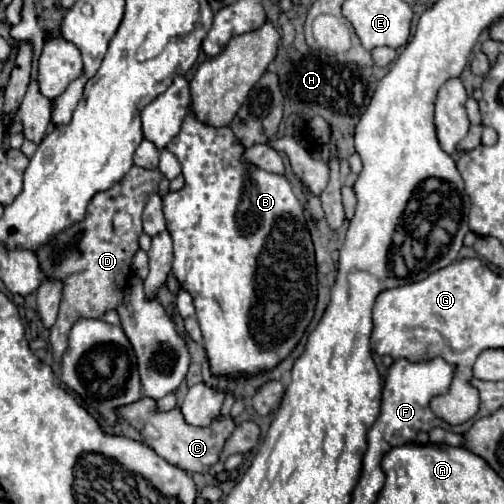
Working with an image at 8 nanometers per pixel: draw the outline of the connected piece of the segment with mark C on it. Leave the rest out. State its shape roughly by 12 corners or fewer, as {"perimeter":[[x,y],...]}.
{"perimeter":[[152,398],[120,408],[144,442],[188,474],[218,462],[236,424],[206,428]]}

